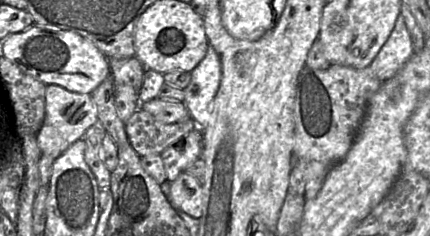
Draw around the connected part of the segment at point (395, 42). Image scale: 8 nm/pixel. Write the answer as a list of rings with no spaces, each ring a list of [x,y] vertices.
[[[399,16],[389,38],[368,69],[384,81],[394,76],[413,55],[411,37],[403,17]]]

